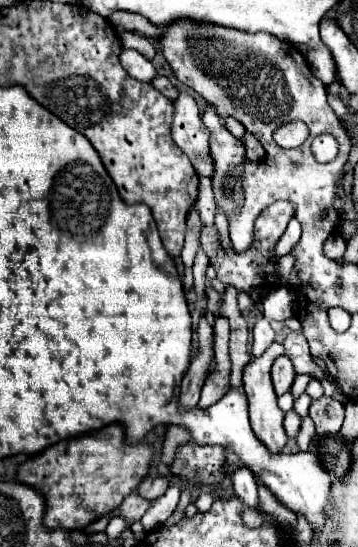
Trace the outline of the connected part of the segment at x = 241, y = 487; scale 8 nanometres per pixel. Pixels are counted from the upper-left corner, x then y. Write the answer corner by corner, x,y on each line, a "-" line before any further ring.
239,468
231,474
231,480
233,480
233,490
235,490
235,496
239,500
243,500
245,506
249,508
257,508
257,484
255,484
255,478
251,474
251,470
247,468

